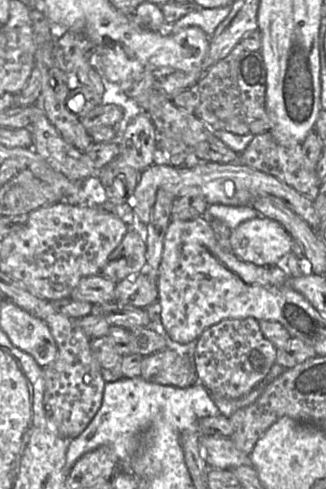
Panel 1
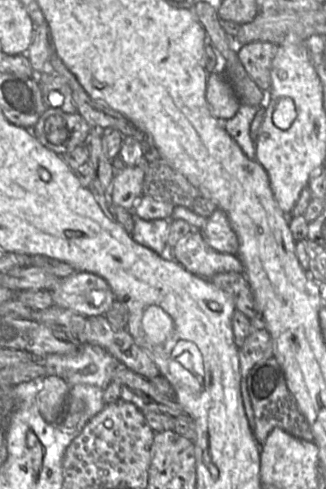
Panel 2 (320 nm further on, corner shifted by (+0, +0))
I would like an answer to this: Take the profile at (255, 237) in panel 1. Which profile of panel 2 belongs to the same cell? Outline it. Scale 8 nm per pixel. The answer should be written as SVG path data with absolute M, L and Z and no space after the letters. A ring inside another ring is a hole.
M216 209L207 218L206 225L198 231L201 232L204 241L215 251L237 255L238 239L224 211Z

